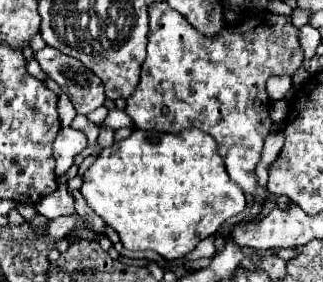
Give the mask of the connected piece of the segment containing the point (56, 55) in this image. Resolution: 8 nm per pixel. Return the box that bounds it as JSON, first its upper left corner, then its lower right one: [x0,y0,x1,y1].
[34,47,106,115]

